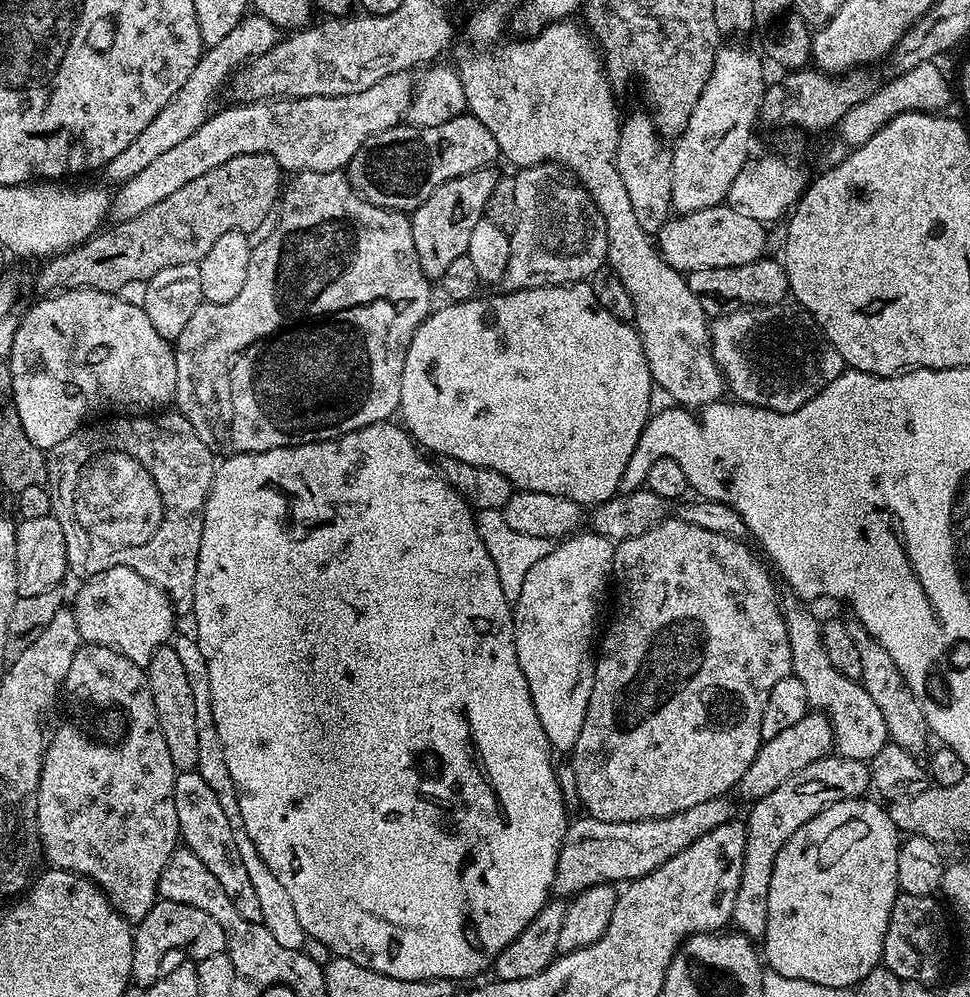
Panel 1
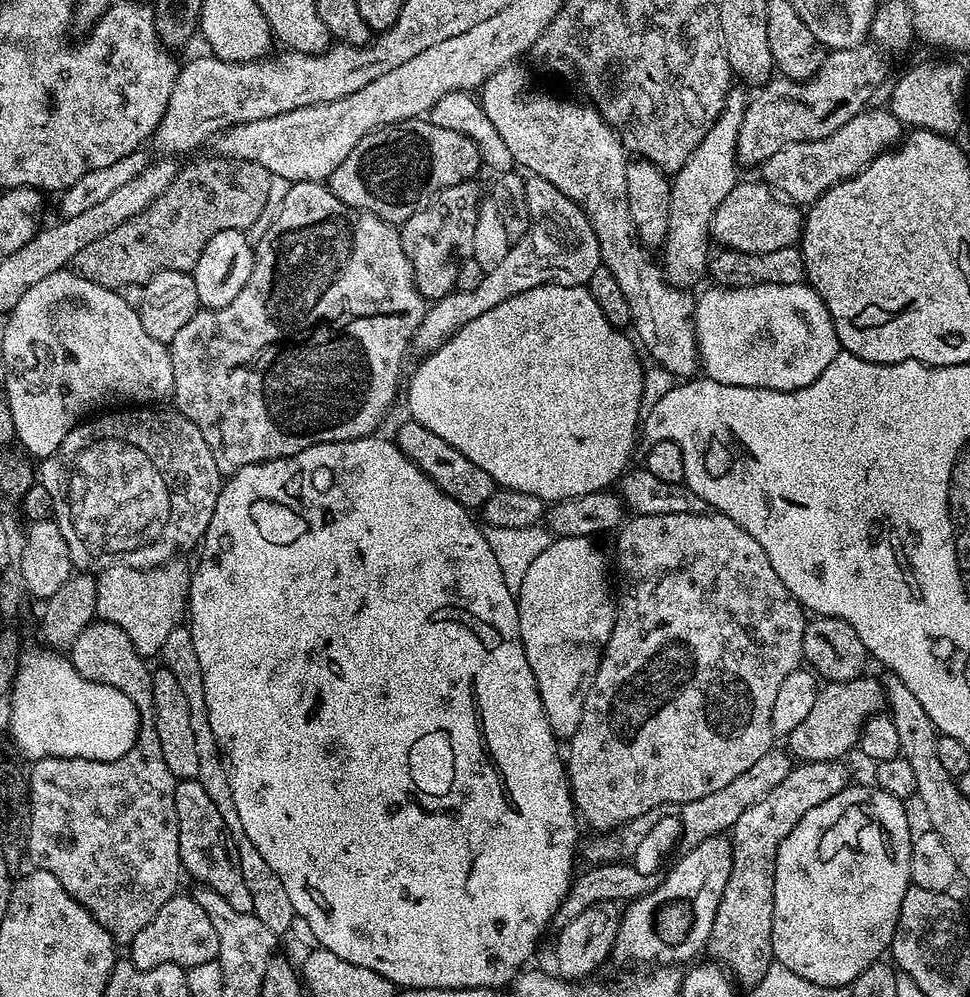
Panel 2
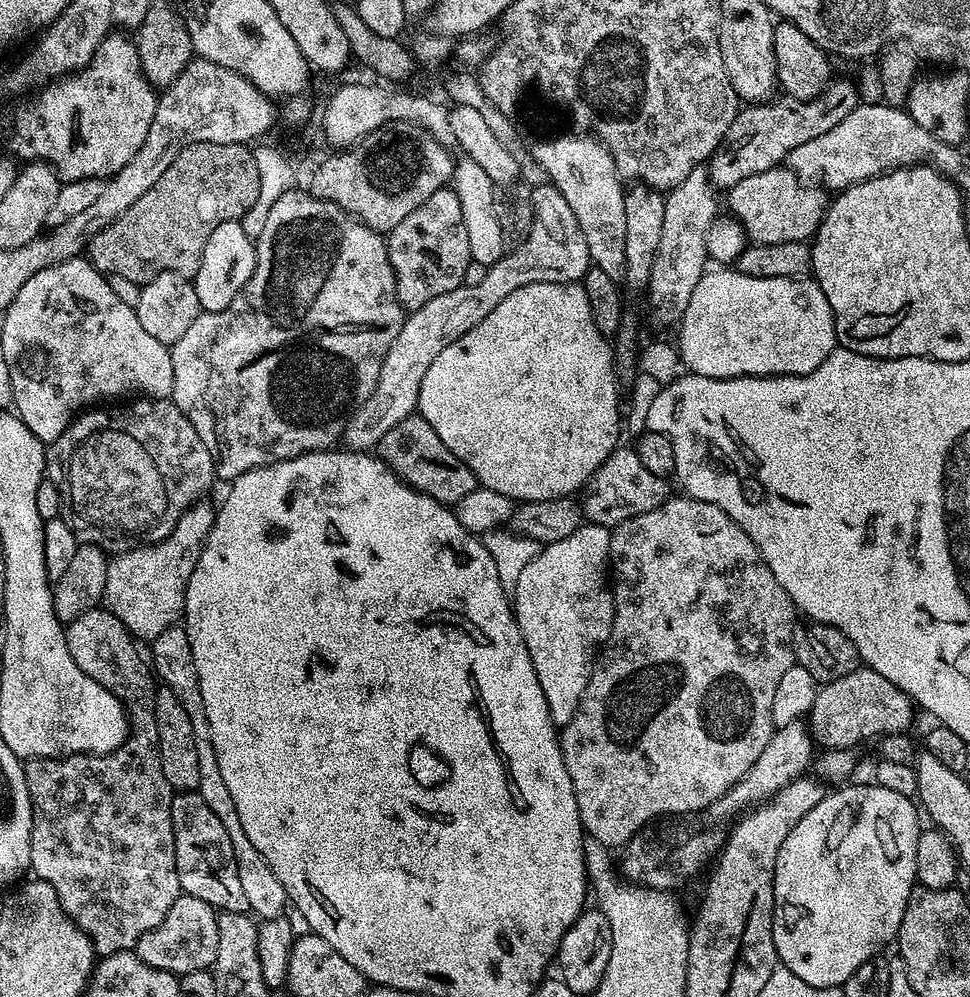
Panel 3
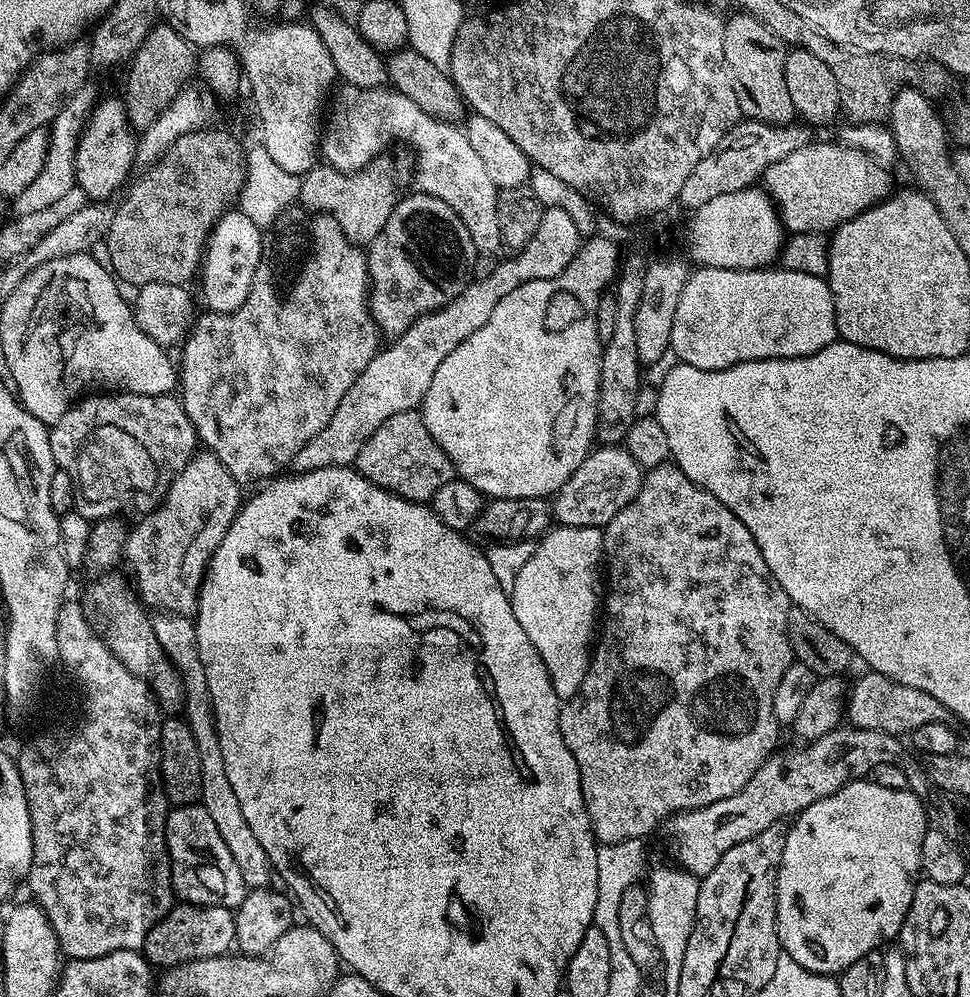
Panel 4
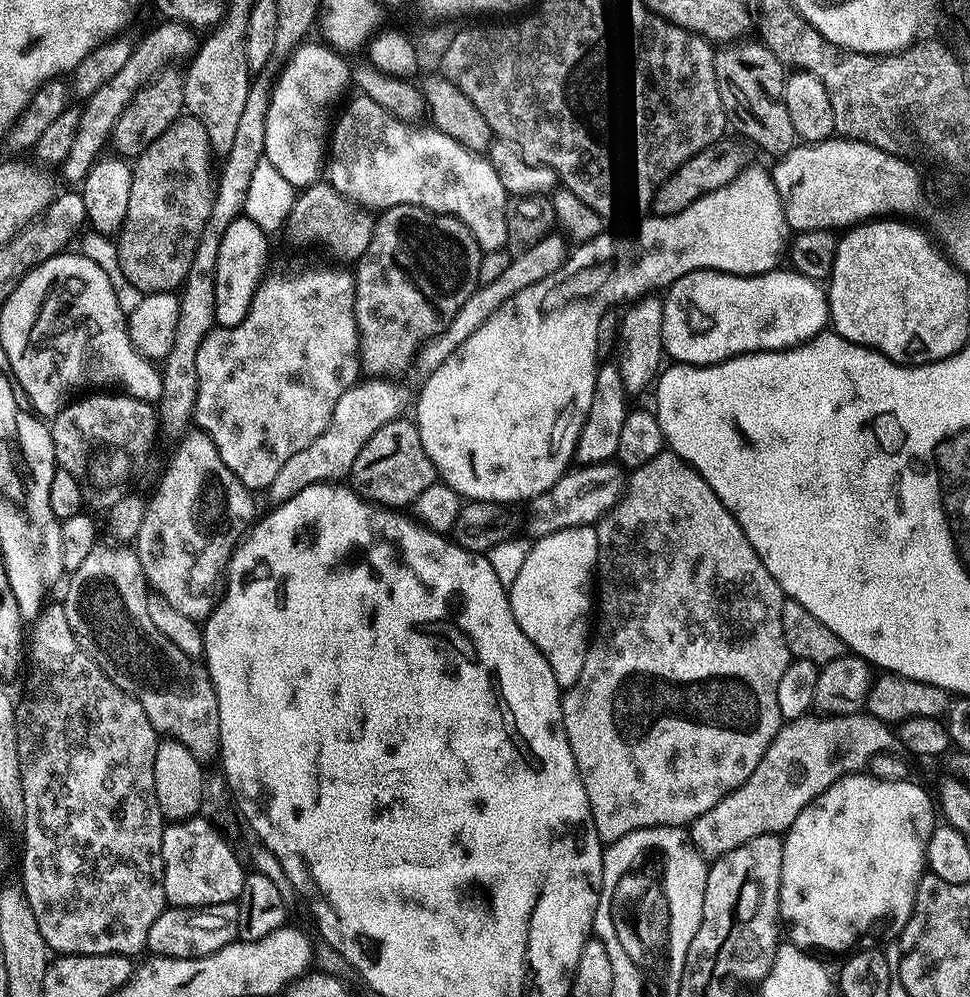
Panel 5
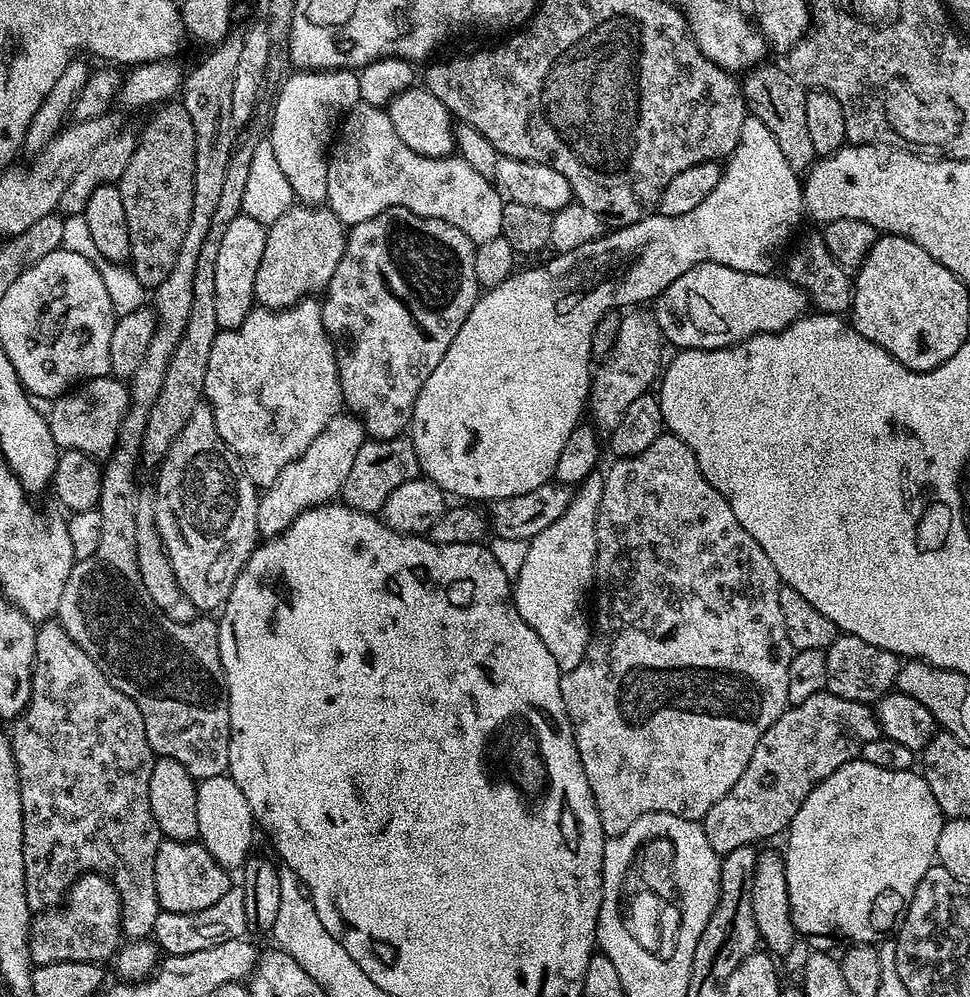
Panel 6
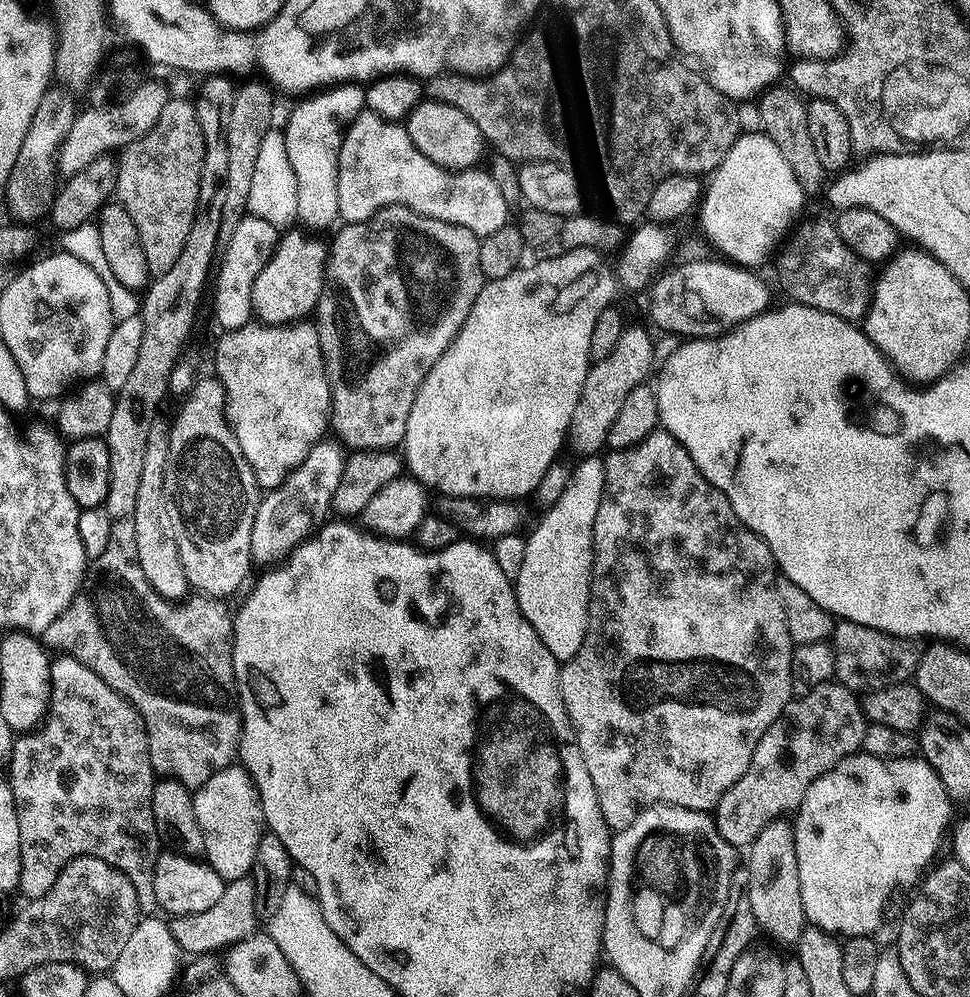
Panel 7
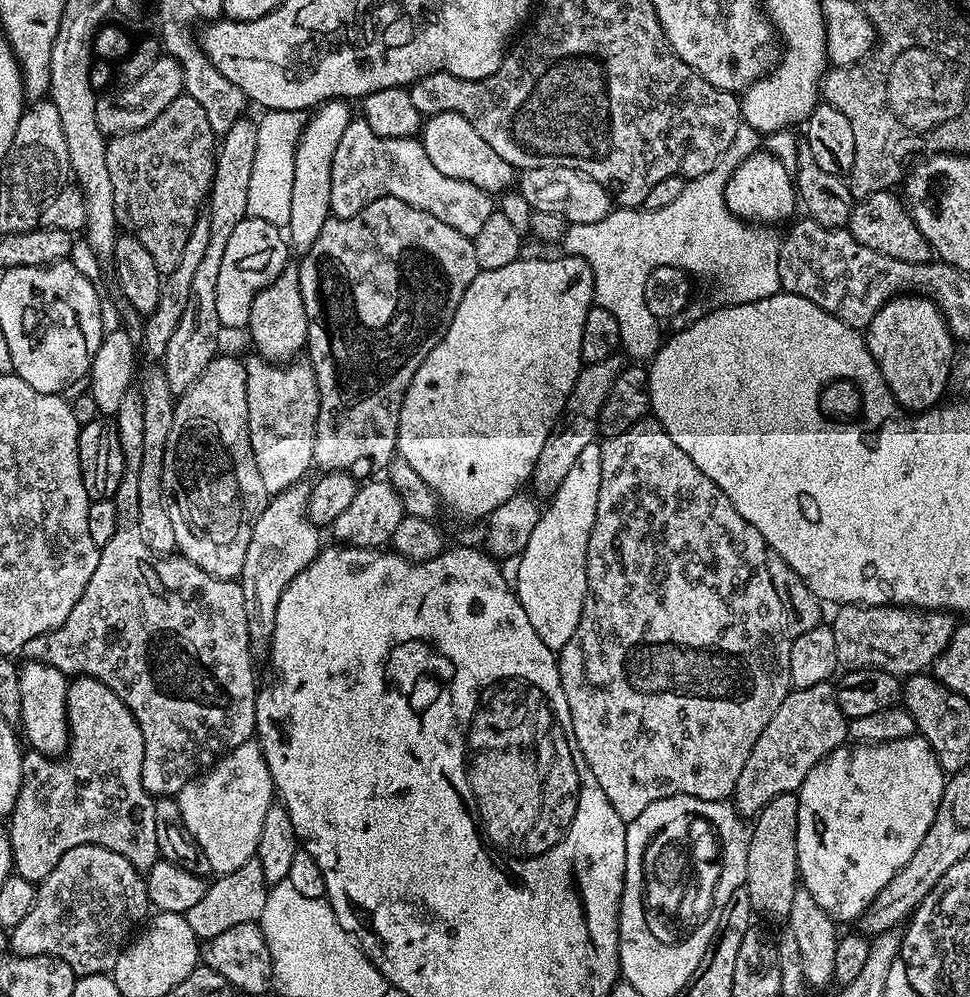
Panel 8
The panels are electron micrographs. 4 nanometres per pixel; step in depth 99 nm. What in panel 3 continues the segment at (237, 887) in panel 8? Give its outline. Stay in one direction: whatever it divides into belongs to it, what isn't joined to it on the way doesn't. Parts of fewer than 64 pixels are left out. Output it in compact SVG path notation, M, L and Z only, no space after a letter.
M181 894L174 906L170 906L170 912L162 918L162 922L138 938L134 949L136 957L146 962L146 966L154 966L165 974L172 975L173 972L176 978L211 969L218 952L219 924L217 909L202 902L202 898Z

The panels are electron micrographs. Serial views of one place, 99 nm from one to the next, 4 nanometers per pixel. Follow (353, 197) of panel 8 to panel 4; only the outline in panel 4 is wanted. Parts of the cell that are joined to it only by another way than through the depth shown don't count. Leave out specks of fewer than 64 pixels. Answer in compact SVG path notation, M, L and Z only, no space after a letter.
M349 86L341 87L340 93L335 93L330 104L330 111L326 116L326 123L322 128L322 156L331 167L339 172L359 172L367 164L372 163L377 156L385 151L384 148L391 140L405 140L407 147L414 153L414 184L419 191L430 194L446 206L450 206L462 218L466 230L470 230L470 238L474 242L477 253L500 252L500 231L498 230L498 206L496 197L498 189L494 182L490 182L490 174L486 174L486 166L478 159L474 146L466 138L466 134L455 123L436 120L426 114L421 107L406 98L405 94L383 86L374 89L358 89Z

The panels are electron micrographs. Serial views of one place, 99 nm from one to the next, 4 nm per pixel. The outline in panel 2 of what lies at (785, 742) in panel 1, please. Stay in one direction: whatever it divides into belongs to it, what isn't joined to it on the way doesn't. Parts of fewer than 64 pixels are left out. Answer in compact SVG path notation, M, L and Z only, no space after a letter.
M862 674L853 680L838 682L837 684L828 682L817 691L814 698L814 706L810 714L806 714L806 722L802 726L794 729L786 738L786 748L797 761L807 762L810 760L835 760L839 761L840 756L844 756L848 751L855 749L858 744L860 731L864 729L864 721L869 716L875 716L885 707L884 690L879 679L871 680L868 674Z

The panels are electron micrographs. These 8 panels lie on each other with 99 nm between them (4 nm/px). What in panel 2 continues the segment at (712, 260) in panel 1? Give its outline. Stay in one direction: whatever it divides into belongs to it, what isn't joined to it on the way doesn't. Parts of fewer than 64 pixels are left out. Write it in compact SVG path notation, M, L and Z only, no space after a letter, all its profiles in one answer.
M737 183L726 194L712 216L710 236L725 249L734 252L765 252L793 247L802 236L802 212L795 203L781 198L768 184Z

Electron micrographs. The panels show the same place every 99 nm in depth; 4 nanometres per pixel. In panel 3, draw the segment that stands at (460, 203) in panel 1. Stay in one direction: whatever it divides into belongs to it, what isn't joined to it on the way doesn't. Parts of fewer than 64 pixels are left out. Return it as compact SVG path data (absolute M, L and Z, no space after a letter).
M448 186L439 188L418 206L418 210L406 214L406 218L387 233L386 243L390 266L396 275L396 297L408 310L426 306L430 298L450 294L450 290L461 287L466 280L468 264L473 263L462 206L458 194Z

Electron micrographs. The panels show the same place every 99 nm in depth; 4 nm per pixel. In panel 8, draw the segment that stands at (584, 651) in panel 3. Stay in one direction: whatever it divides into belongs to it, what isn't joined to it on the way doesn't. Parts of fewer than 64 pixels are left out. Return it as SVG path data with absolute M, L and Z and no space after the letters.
M594 442L590 446L584 447L582 454L578 454L574 458L574 466L570 466L566 478L562 478L562 486L558 486L558 490L547 501L546 507L541 511L538 518L538 526L534 526L534 534L530 534L530 542L526 542L526 550L519 555L518 582L514 589L516 597L522 602L522 610L526 610L526 618L530 618L530 626L534 626L538 638L542 638L542 642L546 642L546 646L550 646L554 650L564 648L566 642L570 642L570 638L574 638L574 630L578 630L578 622L582 618L582 606L588 597L588 550L586 538L594 530L594 518L598 514L598 490L602 490L602 458L600 457L600 444Z

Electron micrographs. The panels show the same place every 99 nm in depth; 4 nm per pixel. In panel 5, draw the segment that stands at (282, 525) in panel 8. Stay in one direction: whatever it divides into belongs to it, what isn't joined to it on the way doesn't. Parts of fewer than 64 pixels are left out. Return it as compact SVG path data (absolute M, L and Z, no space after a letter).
M368 378L363 382L357 382L338 398L338 406L334 406L334 414L330 418L330 426L306 450L298 450L282 465L282 470L274 477L274 482L266 489L266 496L272 499L273 505L286 502L298 494L298 490L306 490L311 484L326 484L340 482L351 477L354 458L358 458L362 446L386 422L397 419L404 408L404 396L395 388L395 383L384 378Z

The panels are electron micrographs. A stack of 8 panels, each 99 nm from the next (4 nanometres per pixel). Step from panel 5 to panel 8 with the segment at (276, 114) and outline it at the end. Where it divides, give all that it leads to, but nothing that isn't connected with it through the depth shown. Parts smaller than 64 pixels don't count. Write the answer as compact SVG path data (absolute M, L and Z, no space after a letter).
M326 100L307 117L306 127L296 145L294 158L294 186L290 194L290 222L286 229L287 239L293 249L307 250L314 246L314 238L322 234L322 226L330 218L330 170L334 150L338 150L338 141L342 138L342 130L354 118L354 112L348 109L349 101Z

